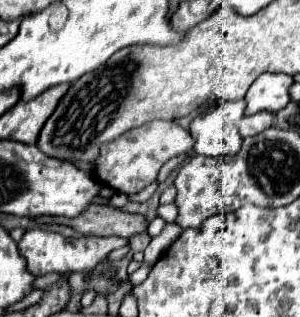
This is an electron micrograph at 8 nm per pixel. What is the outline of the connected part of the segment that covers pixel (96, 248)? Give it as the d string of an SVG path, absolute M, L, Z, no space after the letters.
M30 229L24 233L24 237L18 241L20 255L26 259L26 269L32 275L46 275L46 273L68 273L68 271L82 271L92 269L102 259L108 257L110 251L118 247L126 247L128 241L122 237L78 237L78 239L66 239L60 233L50 233L42 229Z

